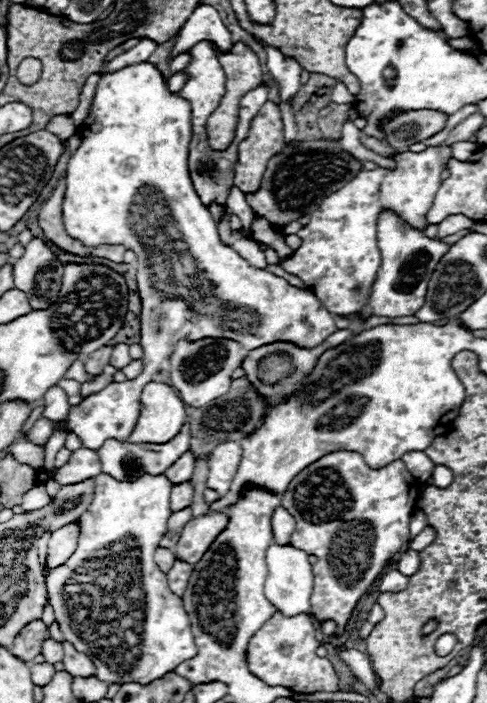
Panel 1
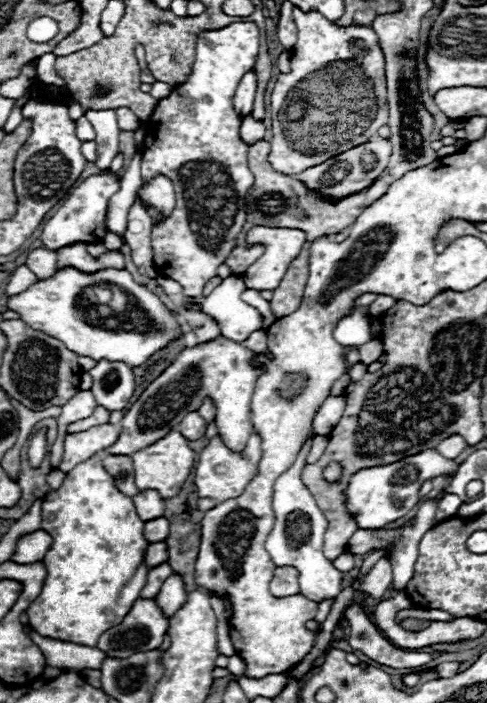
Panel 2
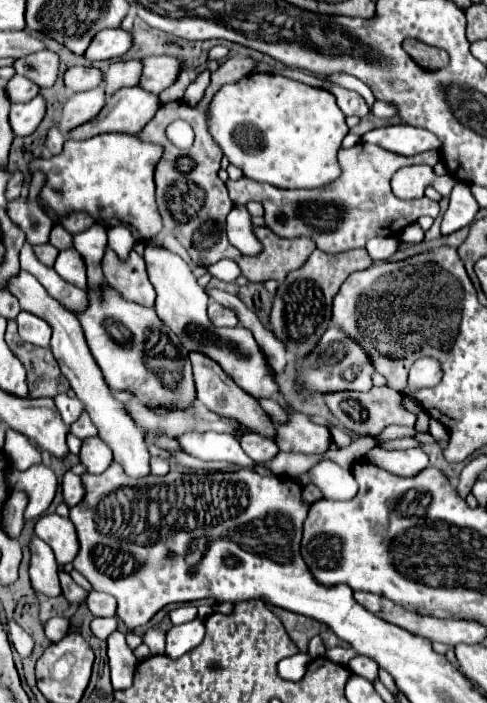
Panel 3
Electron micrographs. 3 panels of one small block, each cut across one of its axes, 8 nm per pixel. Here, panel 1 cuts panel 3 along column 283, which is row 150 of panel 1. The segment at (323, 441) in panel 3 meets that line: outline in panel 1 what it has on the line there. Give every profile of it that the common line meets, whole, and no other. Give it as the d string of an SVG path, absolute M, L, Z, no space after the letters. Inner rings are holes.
M450 148L402 152L394 158L398 162L396 170L376 168L370 172L360 172L338 192L322 200L310 222L298 232L302 238L300 248L282 260L280 266L310 286L332 314L352 314L362 310L370 298L368 294L380 268L380 250L376 244L376 220L380 210L392 208L414 228L424 230L424 214L432 206L434 194L442 184L440 174L450 156Z

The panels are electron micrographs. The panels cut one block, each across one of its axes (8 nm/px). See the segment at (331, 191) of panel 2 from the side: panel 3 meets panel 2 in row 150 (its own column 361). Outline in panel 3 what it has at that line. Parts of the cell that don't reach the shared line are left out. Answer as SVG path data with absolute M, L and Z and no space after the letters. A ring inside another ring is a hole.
M330 326L314 352L296 364L296 374L300 376L300 382L304 384L306 392L310 394L322 394L322 392L340 392L340 390L356 390L356 392L368 392L372 388L372 374L374 366L368 362L368 354L352 342L352 338L344 336L344 330L336 330L336 326Z

